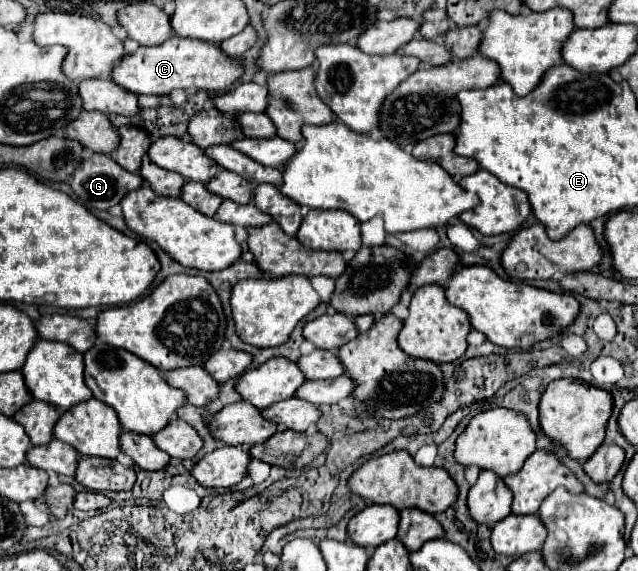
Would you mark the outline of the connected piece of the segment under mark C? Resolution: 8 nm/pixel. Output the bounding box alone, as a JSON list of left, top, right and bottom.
[110,36,244,96]

